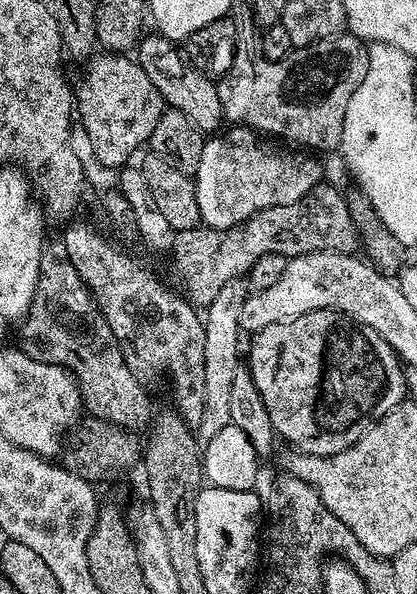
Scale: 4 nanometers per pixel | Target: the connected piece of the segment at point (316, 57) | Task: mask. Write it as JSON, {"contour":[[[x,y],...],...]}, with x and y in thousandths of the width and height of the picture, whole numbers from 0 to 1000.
{"contour":[[[600,39],[585,49],[576,89],[590,98],[580,103],[564,93],[556,113],[520,138],[532,195],[544,205],[607,214],[626,226],[743,254],[818,246],[835,173],[882,120],[880,71],[823,52],[753,76],[707,81],[679,103],[655,103],[633,93],[621,44]]]}

